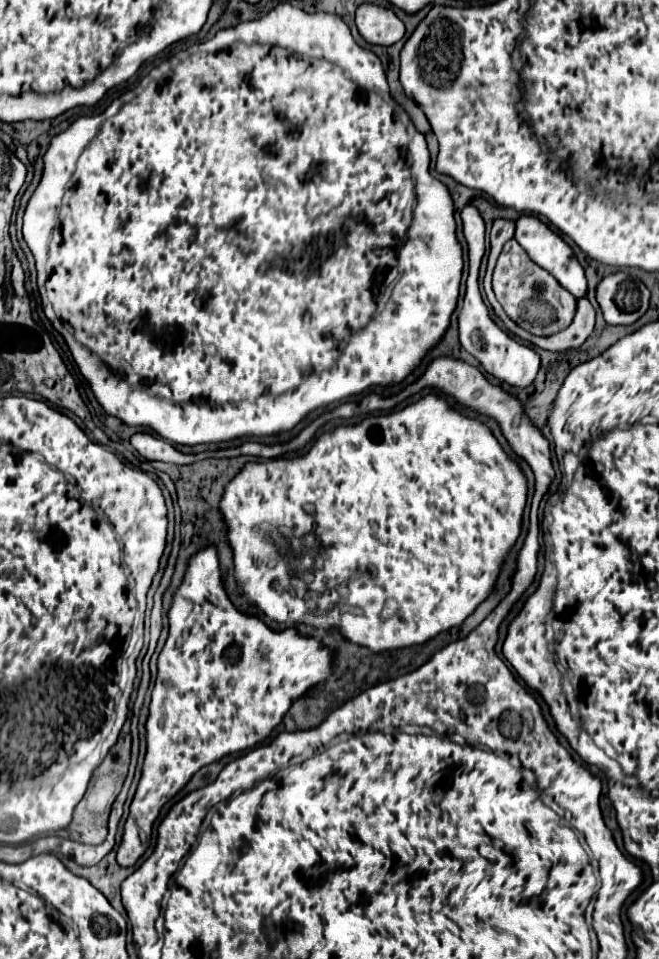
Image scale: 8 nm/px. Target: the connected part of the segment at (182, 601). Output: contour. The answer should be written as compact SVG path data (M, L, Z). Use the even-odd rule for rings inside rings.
M215 545L197 551L189 559L185 577L173 593L173 603L167 617L169 637L157 659L157 677L151 691L149 717L145 723L145 763L133 803L129 807L129 817L125 821L123 841L117 849L117 863L121 867L133 867L139 861L139 857L149 847L151 829L163 805L171 801L201 767L265 741L283 721L293 701L307 693L311 687L323 683L333 673L335 651L331 647L323 645L311 635L301 635L293 627L273 631L261 617L245 615L233 605L223 585Z

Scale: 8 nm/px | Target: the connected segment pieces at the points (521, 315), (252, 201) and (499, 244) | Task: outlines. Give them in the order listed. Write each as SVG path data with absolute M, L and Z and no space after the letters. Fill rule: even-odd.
M503 255L497 261L495 273L493 273L493 291L503 311L515 323L525 331L529 331L531 335L539 335L539 337L549 337L563 331L573 321L575 309L577 309L575 297L567 289L561 289L555 277L551 277L545 269L541 269L527 257L519 257L519 255L513 255L513 257Z
M281 3L257 21L247 21L237 27L217 31L213 39L197 43L197 49L207 51L195 51L195 45L191 45L151 69L151 73L143 77L135 88L111 103L121 107L113 117L107 117L107 111L97 117L79 117L63 133L55 135L43 155L45 165L41 181L27 201L23 215L23 239L35 257L38 290L45 296L41 297L41 307L51 325L65 339L99 405L125 425L149 427L163 439L179 445L223 443L239 437L271 437L287 433L295 429L311 411L365 393L371 387L393 387L405 381L405 377L421 365L423 357L449 329L463 275L463 249L455 237L453 201L447 187L430 173L430 153L425 136L415 129L404 110L398 110L397 115L397 103L389 95L385 69L379 57L355 43L349 27L339 15L305 13L303 9ZM243 41L265 41L267 45ZM339 65L345 73L349 73L349 77L353 77L353 81L345 77ZM407 205L413 205L413 209L407 211ZM405 235L409 235L409 239L399 253L398 270L397 251L399 245L403 245ZM379 285L383 285L386 301L390 296L391 299L383 313L373 317Z
M495 219L493 229L491 229L491 251L489 251L489 259L495 261L503 249L503 245L513 239L515 233L515 223L509 219Z

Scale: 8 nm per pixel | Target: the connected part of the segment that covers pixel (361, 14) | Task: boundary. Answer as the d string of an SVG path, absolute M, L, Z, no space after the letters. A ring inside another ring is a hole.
M363 3L357 9L355 23L363 39L373 45L393 45L405 35L405 25L395 11L375 3Z

